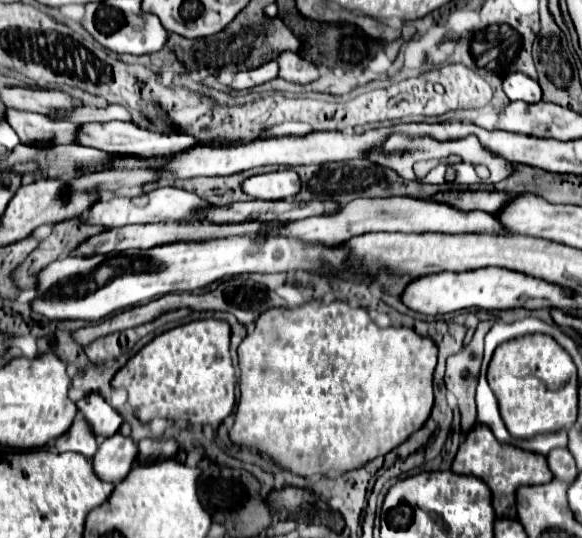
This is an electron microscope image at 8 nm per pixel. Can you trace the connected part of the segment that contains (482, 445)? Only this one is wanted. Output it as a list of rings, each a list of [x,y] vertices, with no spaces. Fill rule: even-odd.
[[[475,424],[471,432],[465,436],[463,446],[459,446],[459,452],[453,460],[451,470],[457,474],[469,474],[477,476],[483,480],[493,494],[493,508],[497,516],[513,516],[515,514],[515,490],[519,486],[529,486],[529,484],[547,484],[553,480],[553,474],[547,466],[545,456],[521,450],[511,444],[499,444],[491,430],[485,424]],[[473,444],[473,446],[465,446]]]

